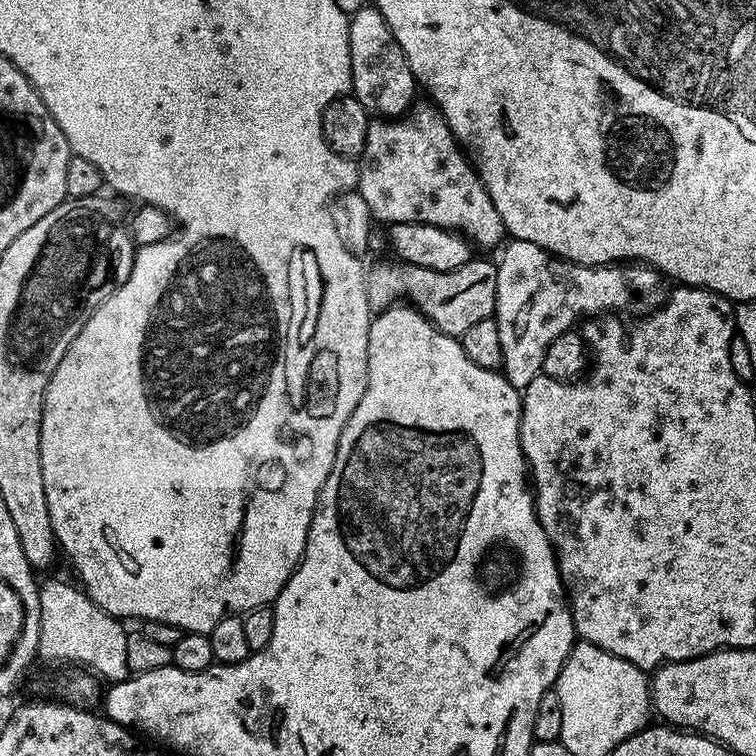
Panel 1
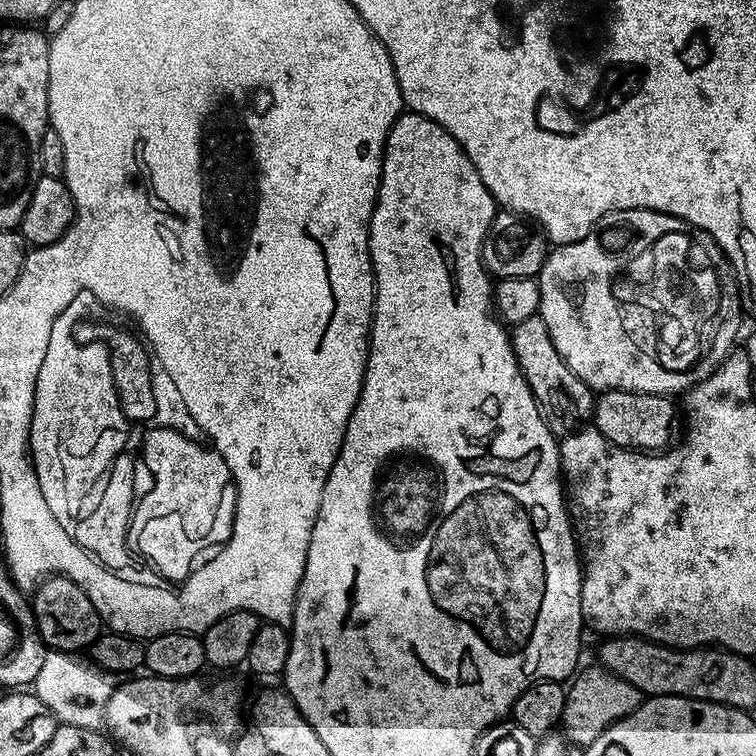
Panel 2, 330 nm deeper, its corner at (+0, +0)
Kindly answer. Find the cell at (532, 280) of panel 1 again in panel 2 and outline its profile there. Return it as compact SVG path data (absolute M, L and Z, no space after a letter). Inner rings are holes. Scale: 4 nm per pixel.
M635 208L634 210L626 210L622 213L622 219L614 223L614 231L612 232L612 260L610 260L610 238L606 234L606 229L603 226L597 227L595 230L586 234L586 238L582 238L578 242L570 242L569 244L562 244L553 247L549 251L546 262L542 266L542 270L539 274L540 282L540 311L538 315L542 318L542 322L546 322L546 330L550 330L550 338L554 342L554 347L558 349L558 354L562 354L562 358L566 362L566 366L570 366L570 370L574 370L574 374L578 374L578 378L582 378L582 382L586 382L588 387L593 390L607 390L613 388L614 390L626 390L627 392L645 392L646 394L654 394L655 396L667 396L669 398L675 397L675 392L679 394L687 393L689 388L693 388L698 382L702 382L708 377L715 368L718 367L726 357L728 353L733 351L734 345L732 344L736 340L736 335L740 332L740 316L742 317L742 309L740 307L740 290L736 287L736 276L732 273L732 267L728 265L728 259L724 257L724 252L714 242L714 238L710 238L710 234L706 234L702 230L698 230L694 225L686 223L685 220L679 220L677 216L667 216L664 212L655 212L649 208ZM674 230L678 230L678 238L676 238L676 244L688 244L688 238L692 238L692 244L696 244L696 248L690 250L690 260L692 262L686 262L678 268L676 272L676 280L666 280L660 272L656 272L656 250L658 250L658 244L666 238L666 236L674 236ZM692 270L700 270L700 272L708 272L702 276L702 282L700 282L700 290L706 288L710 290L710 294L698 298L694 294L694 288L692 288L692 280L694 280L694 272ZM616 286L622 286L624 288L638 288L642 292L640 300L634 300L636 304L660 304L660 322L646 322L646 306L636 306L636 304L620 304L620 298L618 298L618 304L612 304L610 298L614 298L616 294Z

